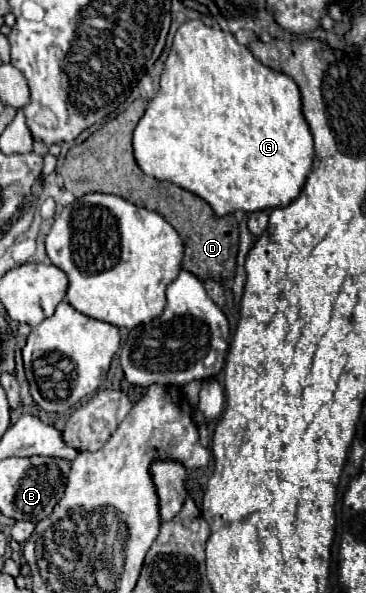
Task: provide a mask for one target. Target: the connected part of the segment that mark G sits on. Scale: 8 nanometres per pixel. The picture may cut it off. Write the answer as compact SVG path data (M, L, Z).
M191 20L179 26L171 52L167 56L165 62L165 70L161 76L161 88L157 92L157 96L153 100L149 100L149 106L143 114L143 118L139 120L135 132L133 132L133 152L135 152L135 160L139 164L139 168L147 174L153 176L157 180L167 180L173 182L193 194L197 194L199 198L203 198L217 216L225 216L225 214L233 214L237 210L251 214L251 212L261 212L261 210L273 210L273 208L283 208L289 206L299 194L301 194L301 186L307 180L307 174L311 172L311 164L313 164L313 136L311 130L305 122L303 110L301 110L301 92L299 86L295 84L293 78L289 78L283 72L275 72L267 66L263 66L251 52L247 46L237 44L237 40L233 38L233 34L223 32L223 30L215 30L205 26L201 20Z

